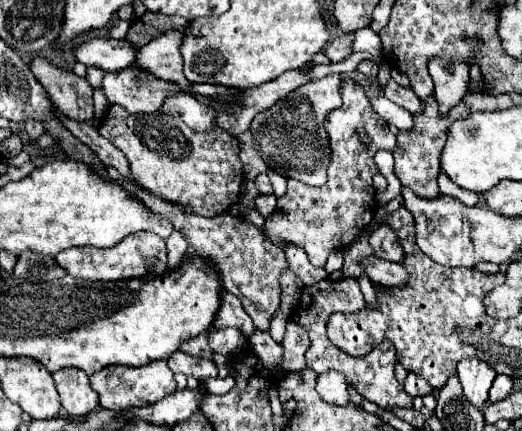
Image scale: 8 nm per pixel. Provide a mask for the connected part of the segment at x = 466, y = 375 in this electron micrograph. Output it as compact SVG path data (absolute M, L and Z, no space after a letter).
M463 359L457 365L457 377L461 381L463 393L467 401L477 409L483 409L489 401L489 389L493 385L495 375L497 373L485 361L479 359Z

